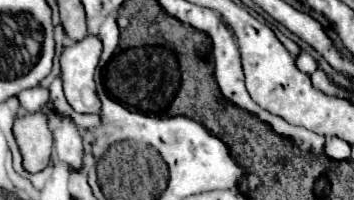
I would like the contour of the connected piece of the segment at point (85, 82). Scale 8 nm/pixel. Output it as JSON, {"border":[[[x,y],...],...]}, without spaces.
{"border":[[[95,35],[65,47],[61,55],[61,77],[63,89],[69,105],[79,113],[97,113],[101,109],[101,99],[95,87],[95,69],[103,51],[103,43]]]}

